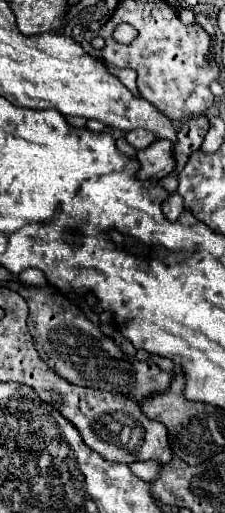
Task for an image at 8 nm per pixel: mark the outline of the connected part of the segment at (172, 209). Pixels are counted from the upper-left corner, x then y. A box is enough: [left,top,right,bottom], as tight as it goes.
[164,193,184,221]

